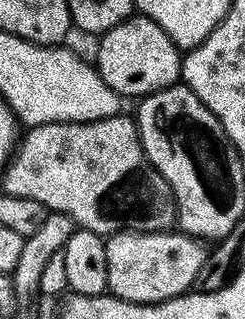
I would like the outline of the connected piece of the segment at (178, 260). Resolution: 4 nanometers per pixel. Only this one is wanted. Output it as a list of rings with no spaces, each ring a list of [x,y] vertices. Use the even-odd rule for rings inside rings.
[[[117,231],[106,239],[108,253],[108,291],[114,299],[136,301],[137,303],[159,303],[177,295],[185,295],[193,288],[196,273],[204,265],[208,247],[201,239],[183,233],[172,231]]]

